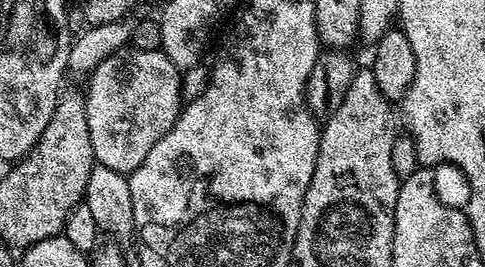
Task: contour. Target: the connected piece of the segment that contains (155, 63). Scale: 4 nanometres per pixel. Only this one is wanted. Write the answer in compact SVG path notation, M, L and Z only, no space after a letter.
M131 47L110 55L90 74L84 101L95 164L110 167L110 171L125 175L142 167L142 159L150 155L154 143L158 143L158 139L162 139L162 135L166 135L166 131L170 131L170 127L174 127L174 123L180 118L180 74L177 62L169 59L160 49L142 51Z

